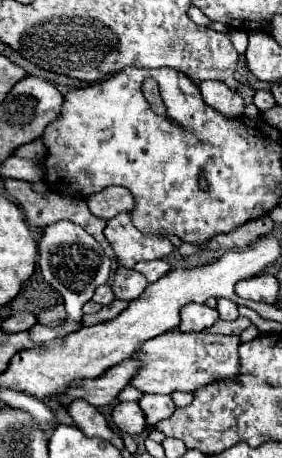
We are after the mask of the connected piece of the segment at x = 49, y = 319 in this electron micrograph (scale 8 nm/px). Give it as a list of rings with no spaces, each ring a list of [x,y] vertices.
[[[54,306],[38,314],[38,324],[44,324],[44,326],[56,326],[62,320],[64,320],[64,306]]]

